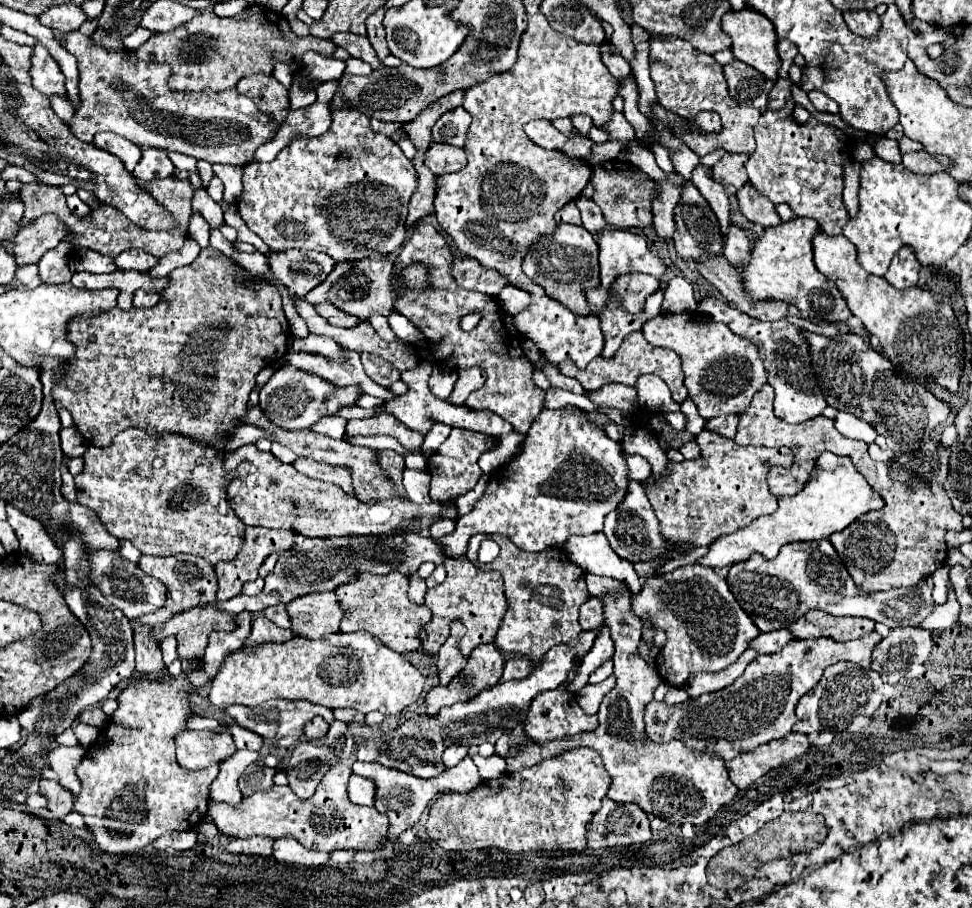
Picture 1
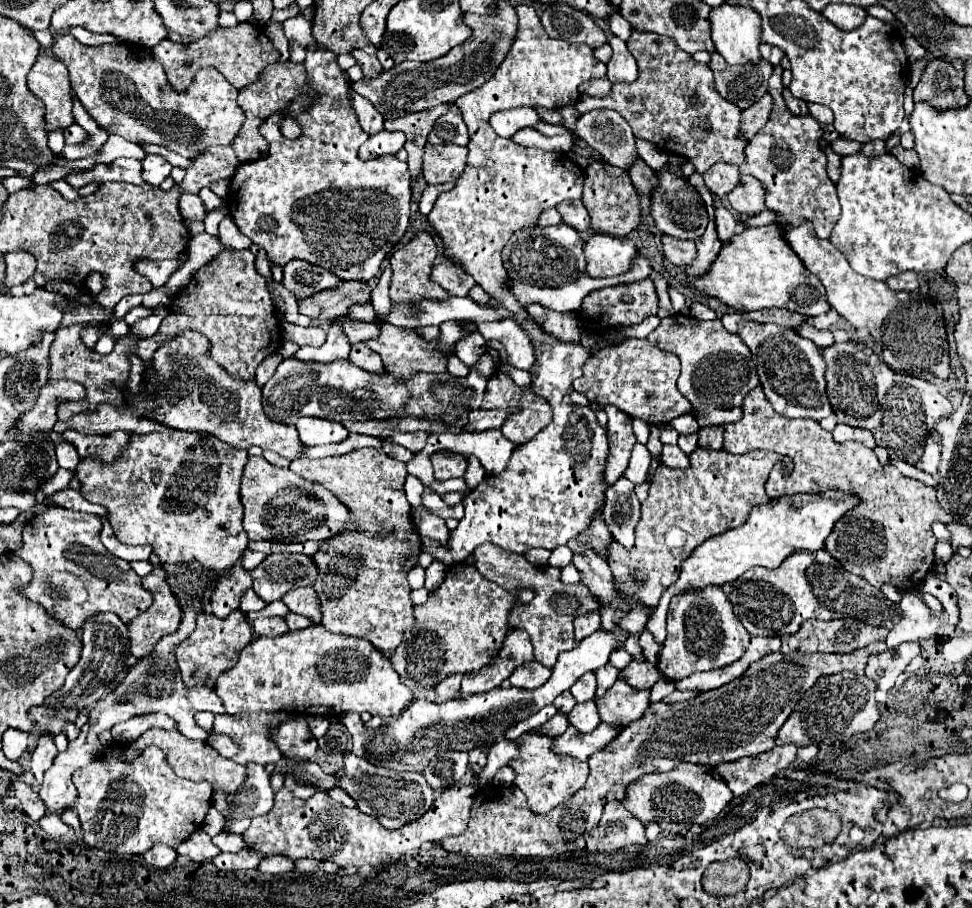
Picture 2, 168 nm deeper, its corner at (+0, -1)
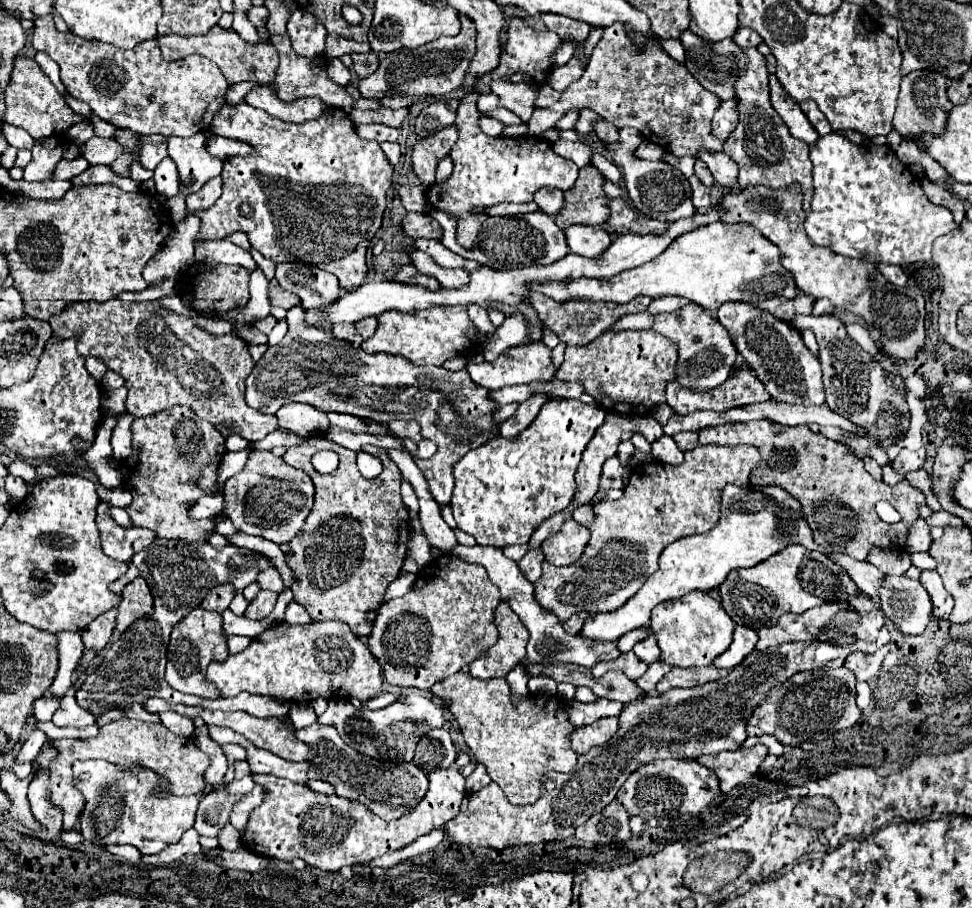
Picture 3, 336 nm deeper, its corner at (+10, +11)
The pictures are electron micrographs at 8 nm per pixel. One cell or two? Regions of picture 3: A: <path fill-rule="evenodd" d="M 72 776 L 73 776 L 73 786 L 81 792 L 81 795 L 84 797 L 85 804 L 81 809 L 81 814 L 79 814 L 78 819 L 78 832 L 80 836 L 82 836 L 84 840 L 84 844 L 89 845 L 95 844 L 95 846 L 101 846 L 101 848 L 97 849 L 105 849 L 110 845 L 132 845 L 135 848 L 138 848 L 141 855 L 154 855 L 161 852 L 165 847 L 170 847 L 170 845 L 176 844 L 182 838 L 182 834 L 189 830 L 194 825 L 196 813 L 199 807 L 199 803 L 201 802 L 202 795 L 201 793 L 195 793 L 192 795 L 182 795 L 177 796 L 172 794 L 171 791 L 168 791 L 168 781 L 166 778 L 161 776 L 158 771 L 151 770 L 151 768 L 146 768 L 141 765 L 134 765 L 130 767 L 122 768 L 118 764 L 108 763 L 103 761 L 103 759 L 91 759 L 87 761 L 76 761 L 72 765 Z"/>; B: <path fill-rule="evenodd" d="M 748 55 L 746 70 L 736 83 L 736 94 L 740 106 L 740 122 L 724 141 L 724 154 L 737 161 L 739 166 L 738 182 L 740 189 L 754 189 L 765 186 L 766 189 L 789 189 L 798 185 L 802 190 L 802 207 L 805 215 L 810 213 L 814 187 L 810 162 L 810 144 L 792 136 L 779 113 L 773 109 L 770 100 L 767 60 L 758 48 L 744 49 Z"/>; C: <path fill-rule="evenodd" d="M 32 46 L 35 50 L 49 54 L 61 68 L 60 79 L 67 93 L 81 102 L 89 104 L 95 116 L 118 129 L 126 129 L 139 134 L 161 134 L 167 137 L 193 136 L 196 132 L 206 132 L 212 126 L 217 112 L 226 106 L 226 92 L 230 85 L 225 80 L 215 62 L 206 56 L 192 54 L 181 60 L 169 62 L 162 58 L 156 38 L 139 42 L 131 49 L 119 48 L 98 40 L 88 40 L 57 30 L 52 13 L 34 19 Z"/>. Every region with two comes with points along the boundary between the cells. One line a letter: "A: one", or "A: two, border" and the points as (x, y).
A: one
B: one
C: one

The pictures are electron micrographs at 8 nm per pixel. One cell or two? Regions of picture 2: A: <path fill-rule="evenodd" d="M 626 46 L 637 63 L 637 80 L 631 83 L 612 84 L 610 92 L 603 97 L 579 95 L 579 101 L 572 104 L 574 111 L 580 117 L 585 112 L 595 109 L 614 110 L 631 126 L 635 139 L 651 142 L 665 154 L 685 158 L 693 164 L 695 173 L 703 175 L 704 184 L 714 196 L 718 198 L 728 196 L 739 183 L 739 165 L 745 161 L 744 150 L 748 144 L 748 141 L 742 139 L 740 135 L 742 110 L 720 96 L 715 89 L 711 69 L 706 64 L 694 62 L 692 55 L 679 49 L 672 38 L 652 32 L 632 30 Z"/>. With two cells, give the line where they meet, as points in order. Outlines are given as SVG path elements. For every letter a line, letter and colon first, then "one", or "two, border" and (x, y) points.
A: two, border (738, 167), (733, 163), (716, 161), (703, 174)

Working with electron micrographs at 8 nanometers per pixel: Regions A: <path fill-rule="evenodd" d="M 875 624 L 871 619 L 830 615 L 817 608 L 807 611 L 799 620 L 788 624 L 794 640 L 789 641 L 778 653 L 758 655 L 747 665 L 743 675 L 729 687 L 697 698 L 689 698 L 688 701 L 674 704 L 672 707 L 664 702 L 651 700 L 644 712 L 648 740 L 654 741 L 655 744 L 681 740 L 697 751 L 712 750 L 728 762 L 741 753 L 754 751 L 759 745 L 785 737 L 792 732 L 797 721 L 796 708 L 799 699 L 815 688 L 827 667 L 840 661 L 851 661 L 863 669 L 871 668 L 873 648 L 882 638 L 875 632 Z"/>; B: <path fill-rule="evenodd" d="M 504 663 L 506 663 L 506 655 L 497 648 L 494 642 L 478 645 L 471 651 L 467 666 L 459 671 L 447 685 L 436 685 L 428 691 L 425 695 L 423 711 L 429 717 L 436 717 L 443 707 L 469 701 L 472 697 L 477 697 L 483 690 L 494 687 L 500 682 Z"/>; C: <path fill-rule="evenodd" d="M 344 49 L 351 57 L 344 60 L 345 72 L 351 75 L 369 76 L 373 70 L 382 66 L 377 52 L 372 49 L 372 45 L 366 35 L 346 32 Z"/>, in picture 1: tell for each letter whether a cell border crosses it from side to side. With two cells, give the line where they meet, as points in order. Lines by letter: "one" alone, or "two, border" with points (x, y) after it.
A: two, border (874, 630), (857, 638), (844, 641), (834, 640), (830, 636), (794, 640)
B: one
C: two, border (351, 57), (364, 60), (372, 70)

